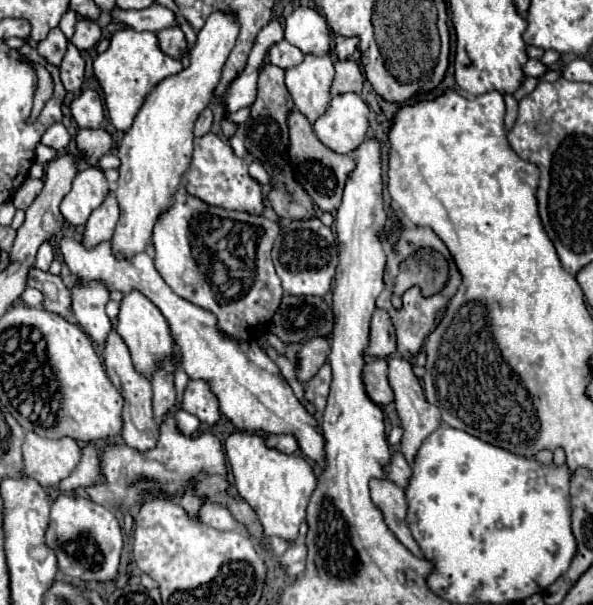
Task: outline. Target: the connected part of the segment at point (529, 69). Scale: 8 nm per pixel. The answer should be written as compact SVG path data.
M529 59L529 61L525 63L523 71L525 71L527 77L541 77L541 75L547 71L547 65L543 65L541 59Z

